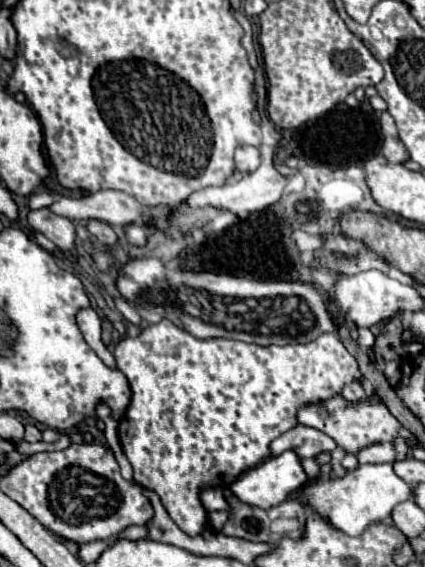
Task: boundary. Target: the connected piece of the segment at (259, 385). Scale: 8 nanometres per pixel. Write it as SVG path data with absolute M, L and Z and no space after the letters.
M162 318L156 324L150 324L146 328L140 330L140 334L136 338L124 338L116 344L114 348L114 360L120 372L124 372L124 376L130 382L130 390L132 390L132 400L130 406L126 408L124 416L120 418L118 424L118 438L122 444L122 450L126 454L126 458L130 460L132 468L134 468L134 480L142 486L146 486L148 490L154 490L164 508L168 510L168 514L172 516L172 520L176 520L176 524L188 532L190 536L200 534L202 530L206 530L208 524L208 512L200 502L200 492L206 488L228 488L240 474L244 474L246 470L252 470L256 466L260 466L262 462L266 462L270 458L270 442L274 438L278 438L280 434L284 434L286 430L298 426L296 414L302 406L306 404L316 404L316 402L324 402L330 400L332 396L340 394L342 388L346 384L350 384L356 378L362 378L358 364L354 360L354 356L350 356L350 352L344 348L344 344L338 340L336 334L322 334L318 338L314 338L308 344L290 344L290 346L258 346L258 344L246 344L240 340L230 340L230 338L206 338L200 340L196 336L192 336L190 332L186 332L184 328L176 326L174 322Z

